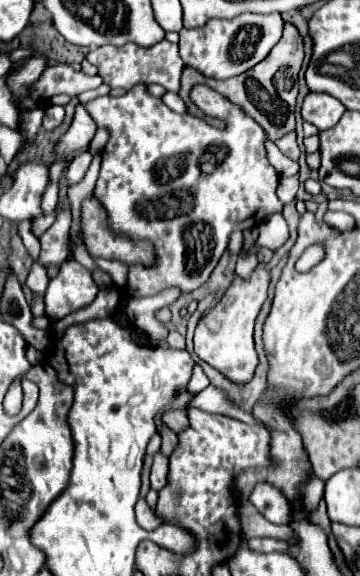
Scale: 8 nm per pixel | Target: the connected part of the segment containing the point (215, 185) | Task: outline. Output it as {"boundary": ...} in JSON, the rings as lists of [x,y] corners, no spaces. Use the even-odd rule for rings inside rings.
{"boundary":[[[143,83],[131,87],[123,97],[107,95],[81,105],[75,111],[69,131],[57,143],[57,155],[67,157],[77,149],[87,147],[97,127],[107,127],[109,141],[101,153],[101,171],[95,185],[95,195],[109,213],[111,231],[127,233],[131,239],[149,239],[157,251],[157,265],[129,267],[131,295],[147,297],[171,287],[179,287],[183,295],[193,293],[207,283],[211,271],[227,249],[233,231],[257,227],[267,215],[279,213],[283,209],[283,203],[275,195],[279,177],[269,165],[263,147],[265,131],[251,117],[243,115],[243,111],[233,109],[235,113],[231,115],[227,127],[217,129],[199,117],[177,115],[161,99],[153,97]],[[171,209],[189,211],[183,215],[175,213],[175,217],[171,219]]]}

